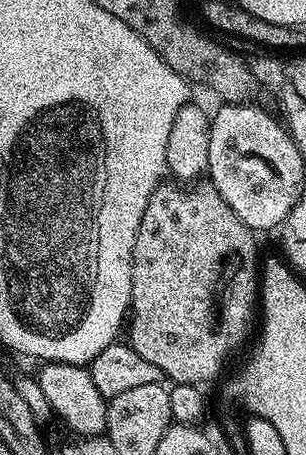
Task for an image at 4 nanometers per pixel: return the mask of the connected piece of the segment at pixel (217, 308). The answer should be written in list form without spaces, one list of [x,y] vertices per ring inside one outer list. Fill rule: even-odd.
[[[174,181],[163,182],[154,190],[148,205],[144,209],[144,217],[140,217],[140,229],[134,238],[134,248],[132,249],[132,297],[130,298],[130,309],[128,312],[128,331],[130,336],[128,342],[144,361],[151,362],[162,371],[163,376],[171,384],[192,383],[203,385],[210,383],[226,367],[226,362],[230,359],[230,354],[241,345],[246,339],[246,334],[250,331],[250,318],[255,318],[256,304],[260,299],[260,258],[258,259],[258,243],[255,232],[251,231],[236,213],[220,197],[220,193],[209,182],[203,181],[195,191],[185,191],[185,186],[179,185]]]

